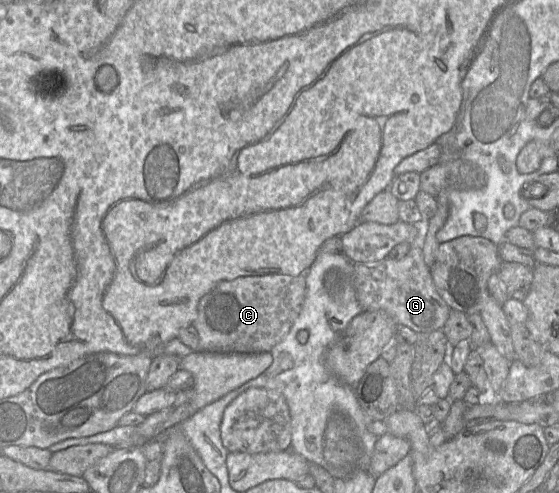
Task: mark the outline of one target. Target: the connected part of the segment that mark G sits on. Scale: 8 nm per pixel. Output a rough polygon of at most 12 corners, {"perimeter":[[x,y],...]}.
{"perimeter":[[422,248],[400,260],[354,263],[363,311],[417,333],[451,312]]}

